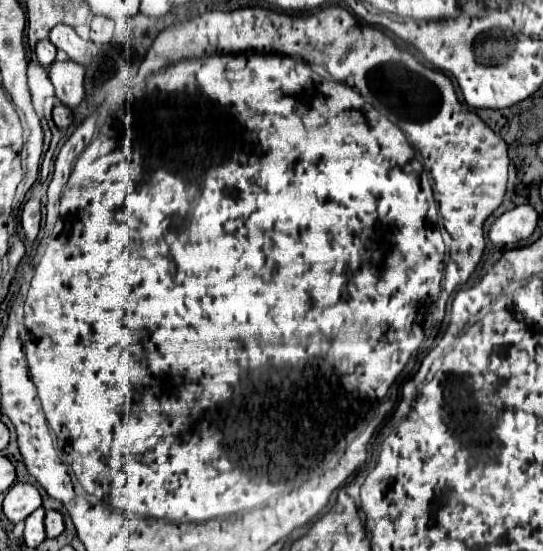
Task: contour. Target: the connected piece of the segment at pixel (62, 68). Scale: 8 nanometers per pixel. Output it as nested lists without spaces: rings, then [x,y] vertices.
[[[53,61],[53,65],[49,65],[49,79],[63,105],[73,109],[83,101],[83,75],[85,67],[75,61]]]

